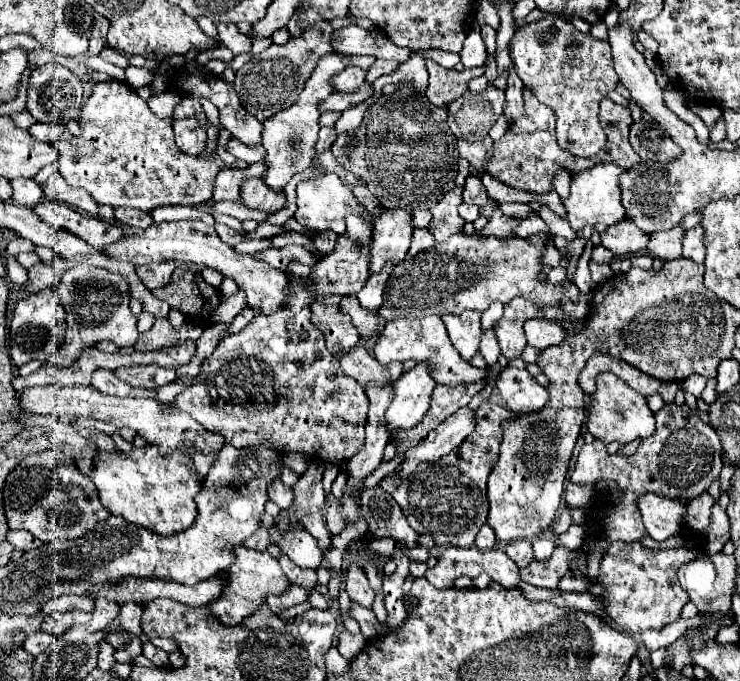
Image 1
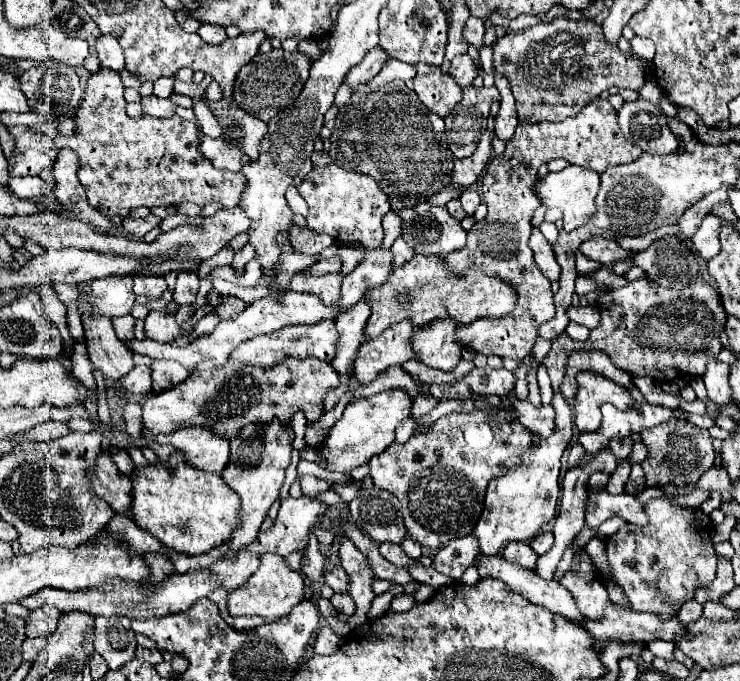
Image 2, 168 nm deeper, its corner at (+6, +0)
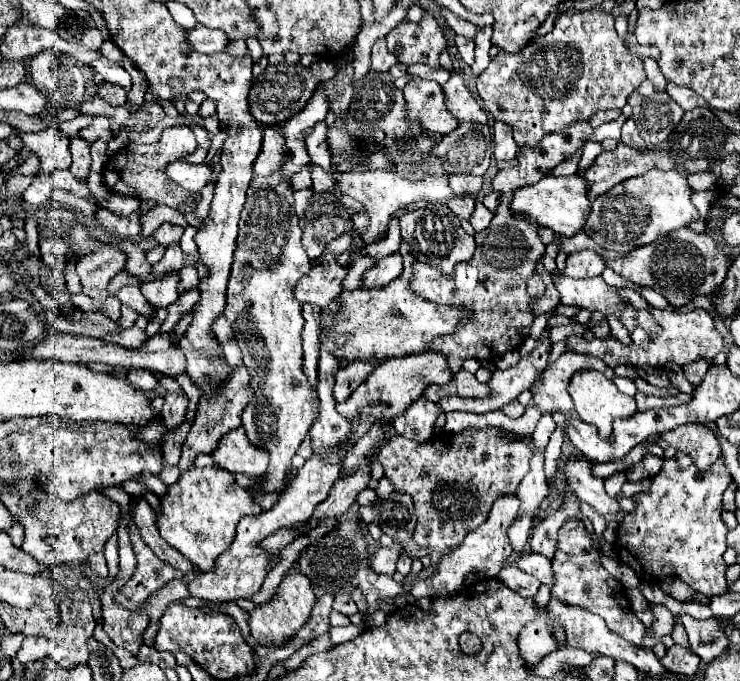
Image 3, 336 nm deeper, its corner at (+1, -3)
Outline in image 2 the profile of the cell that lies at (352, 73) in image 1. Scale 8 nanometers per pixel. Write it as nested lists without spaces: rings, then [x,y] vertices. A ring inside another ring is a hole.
[[[380,47],[370,49],[370,53],[366,53],[364,59],[350,69],[344,83],[350,85],[352,89],[356,89],[360,83],[368,83],[372,77],[380,73],[380,69],[384,67],[384,61],[386,61],[386,53]]]

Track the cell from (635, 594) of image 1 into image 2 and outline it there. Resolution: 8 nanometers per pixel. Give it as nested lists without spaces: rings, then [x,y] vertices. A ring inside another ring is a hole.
[[[664,497],[650,499],[644,505],[644,509],[648,513],[648,525],[644,529],[640,529],[638,525],[622,525],[618,529],[618,533],[614,533],[606,541],[606,553],[608,553],[608,561],[612,565],[612,575],[614,575],[616,583],[624,589],[634,611],[658,613],[664,619],[668,619],[668,617],[676,615],[676,609],[672,605],[686,603],[688,599],[694,597],[694,591],[698,587],[708,585],[716,577],[718,557],[716,557],[714,543],[710,537],[712,521],[708,515],[702,513],[700,507],[678,505],[678,503],[664,499]]]

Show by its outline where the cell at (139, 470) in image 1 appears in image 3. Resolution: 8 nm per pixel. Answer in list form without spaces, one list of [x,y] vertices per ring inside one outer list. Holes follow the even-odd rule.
[[[193,466],[191,470],[183,472],[159,500],[161,506],[157,510],[157,528],[161,538],[199,566],[201,572],[211,572],[217,556],[223,554],[229,544],[233,544],[235,528],[241,516],[261,514],[261,506],[249,496],[249,492],[241,488],[229,472],[215,466]]]

